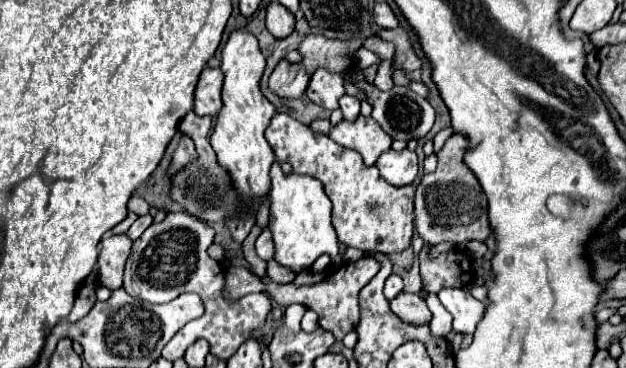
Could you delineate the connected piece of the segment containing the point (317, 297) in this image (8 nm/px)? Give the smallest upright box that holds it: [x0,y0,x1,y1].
[268,256,380,342]

